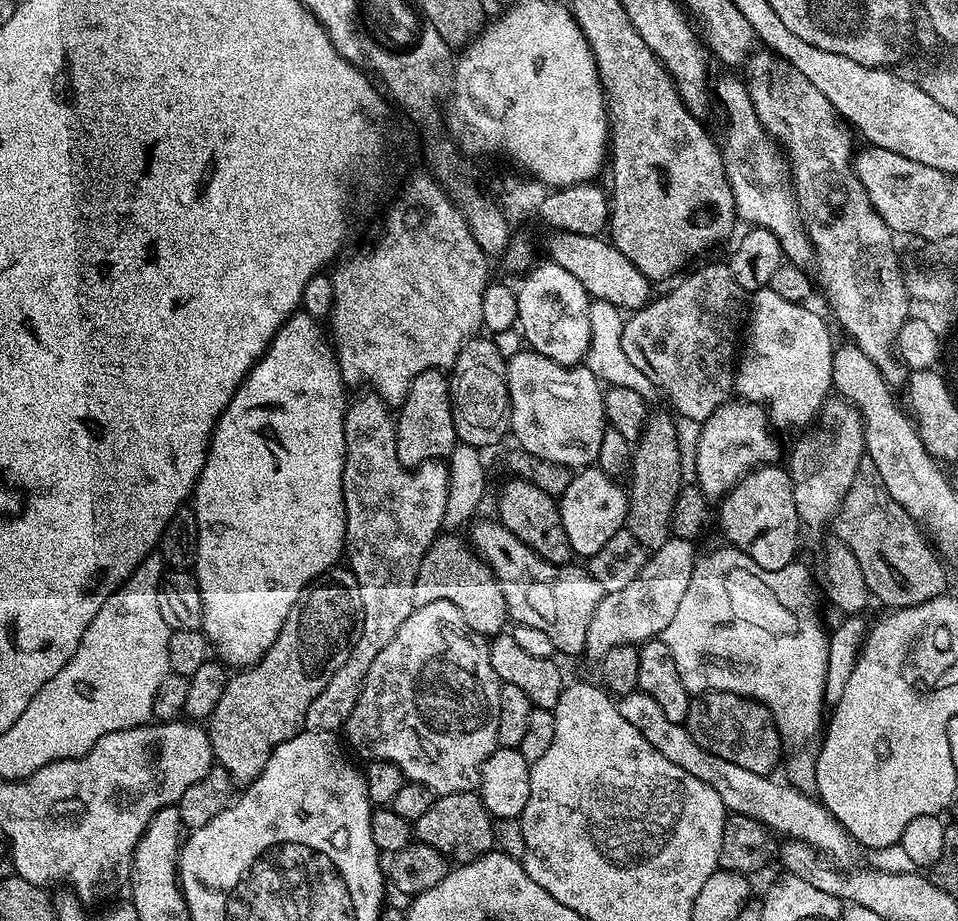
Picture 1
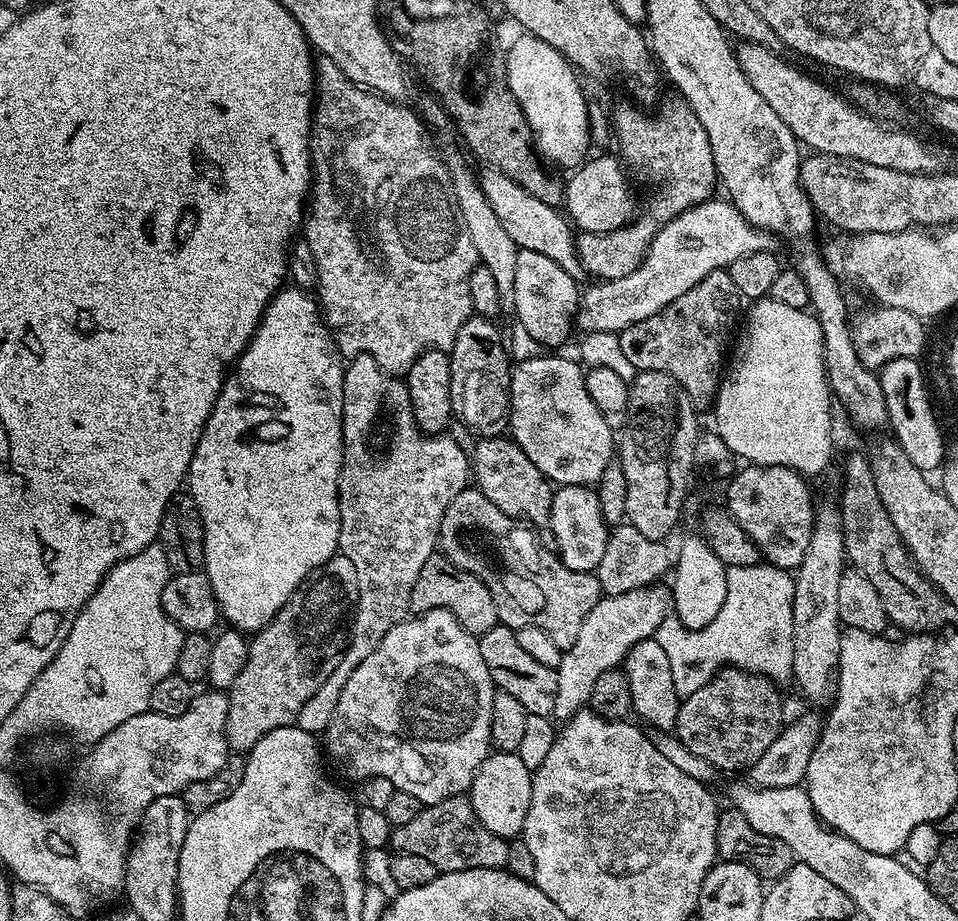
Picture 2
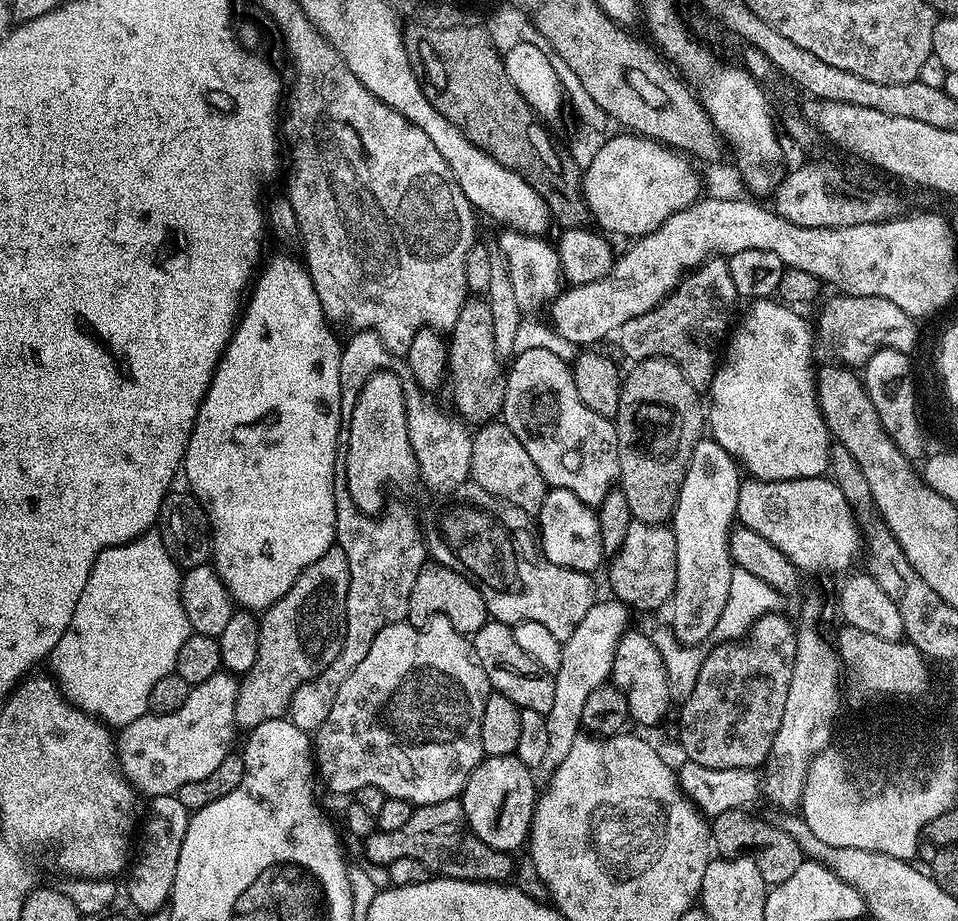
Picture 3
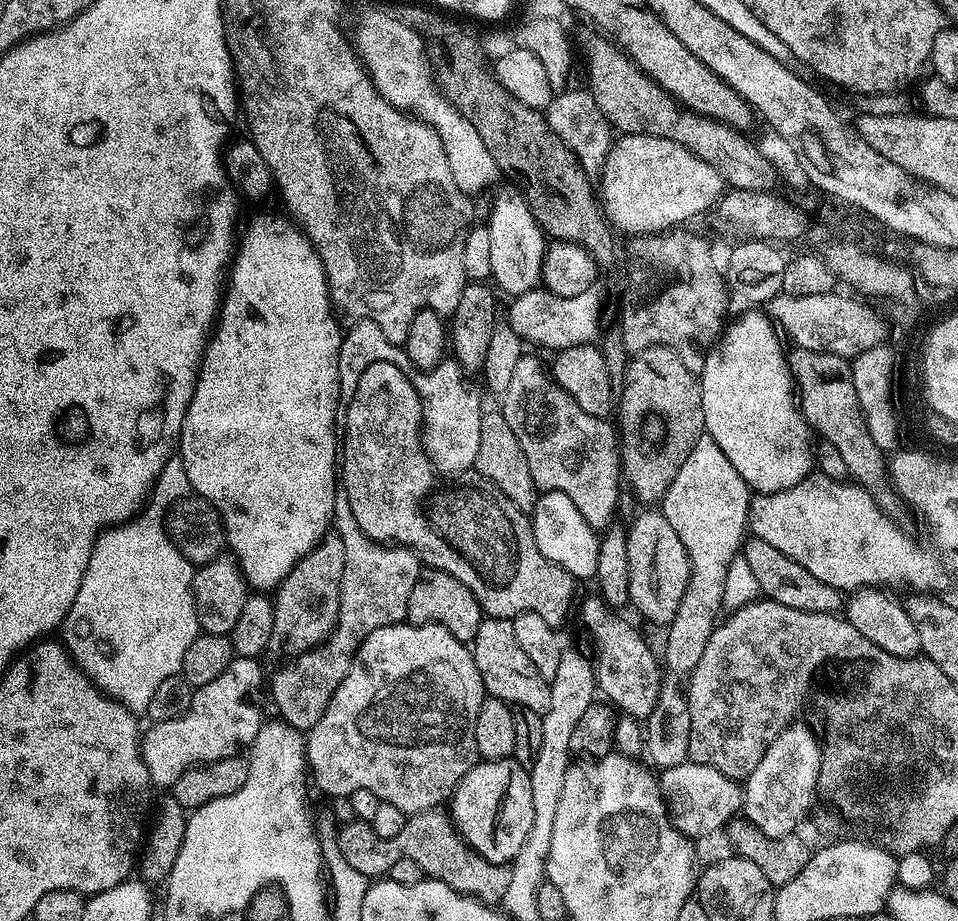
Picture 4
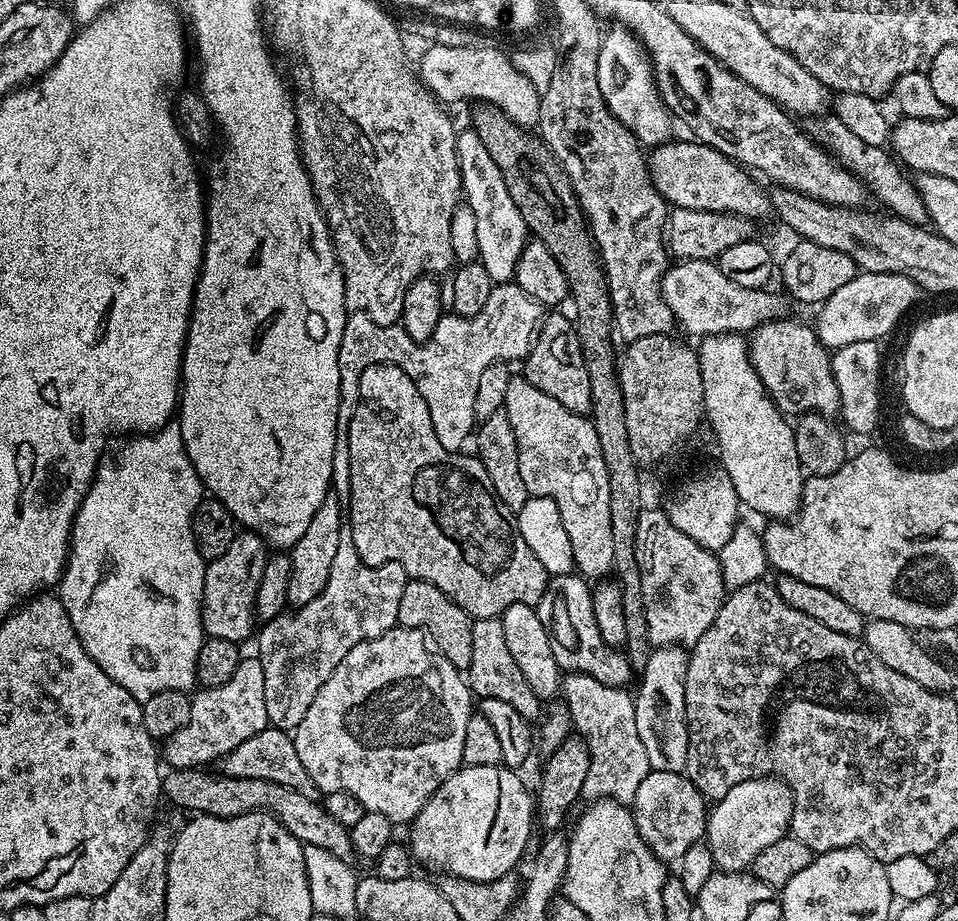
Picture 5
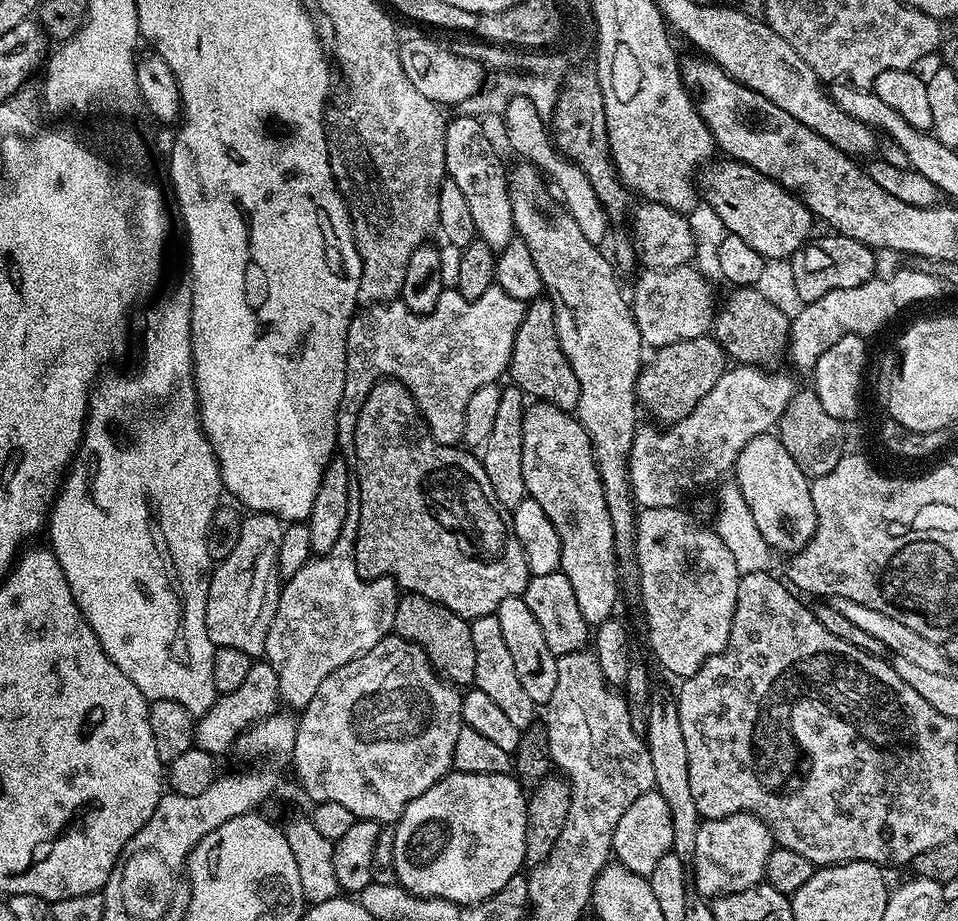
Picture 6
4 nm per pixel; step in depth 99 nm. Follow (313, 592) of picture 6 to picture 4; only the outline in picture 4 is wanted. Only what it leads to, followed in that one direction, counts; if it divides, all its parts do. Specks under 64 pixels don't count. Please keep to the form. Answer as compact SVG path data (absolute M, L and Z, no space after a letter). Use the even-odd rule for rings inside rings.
M337 487L334 494L334 531L342 538L342 547L346 549L346 566L342 570L342 582L340 583L340 605L336 614L336 620L331 631L323 642L309 648L306 652L293 655L289 664L284 664L276 673L271 673L272 700L276 703L279 719L285 720L290 726L301 730L307 730L315 726L318 718L322 716L334 690L346 678L350 670L352 660L357 650L362 646L364 639L374 630L382 630L382 626L401 623L408 615L408 603L410 602L410 590L414 590L414 582L422 574L422 561L410 548L399 546L381 546L362 534L358 522L354 522L354 514L350 510L350 502L346 498L344 487Z

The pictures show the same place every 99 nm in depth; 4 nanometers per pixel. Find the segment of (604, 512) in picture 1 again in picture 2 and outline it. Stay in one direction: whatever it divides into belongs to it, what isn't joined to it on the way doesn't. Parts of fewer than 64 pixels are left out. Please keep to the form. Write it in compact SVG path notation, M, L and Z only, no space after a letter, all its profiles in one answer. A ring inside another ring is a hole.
M565 484L557 487L552 493L552 509L548 522L550 533L552 532L553 538L556 539L555 547L561 562L570 566L570 570L595 573L598 562L602 562L610 531L609 525L605 524L602 518L595 491L583 484Z

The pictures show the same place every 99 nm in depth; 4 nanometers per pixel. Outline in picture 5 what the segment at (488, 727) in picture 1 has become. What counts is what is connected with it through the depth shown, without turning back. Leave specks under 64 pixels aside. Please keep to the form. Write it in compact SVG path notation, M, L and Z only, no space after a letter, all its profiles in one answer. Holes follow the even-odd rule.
M397 626L378 638L354 646L354 650L350 650L350 654L346 654L346 658L342 658L342 662L338 662L334 674L330 674L330 678L326 678L322 690L318 690L318 694L314 694L314 702L310 702L310 710L306 710L306 718L302 718L302 722L298 722L292 741L297 747L299 761L306 766L306 771L310 774L314 785L318 786L324 794L330 792L354 794L354 798L358 798L358 802L362 802L365 812L386 814L386 818L390 818L393 826L400 826L400 824L408 826L422 810L422 806L426 806L426 802L430 802L430 798L438 790L438 786L442 786L442 782L446 782L446 778L454 775L464 764L463 747L466 746L466 722L470 722L473 714L474 693L465 673L461 669L455 668L441 652L436 651L430 643L429 637L419 628Z

